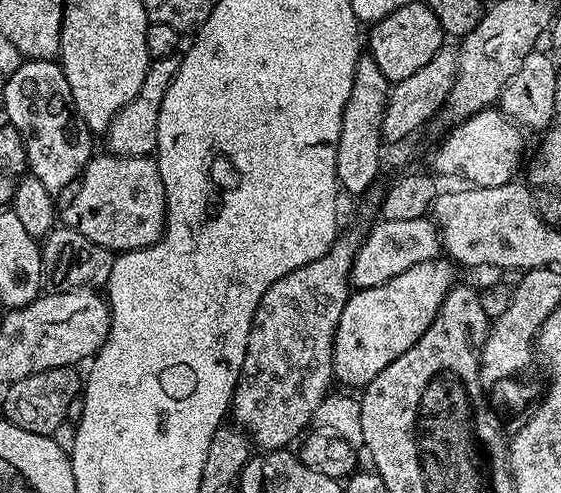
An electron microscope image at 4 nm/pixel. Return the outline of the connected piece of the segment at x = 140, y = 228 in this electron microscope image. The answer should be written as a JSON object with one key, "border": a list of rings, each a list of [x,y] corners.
{"border":[[[107,152],[93,156],[75,183],[76,195],[62,210],[63,225],[71,226],[86,240],[113,252],[153,246],[164,234],[168,201],[155,157],[117,158]]]}

